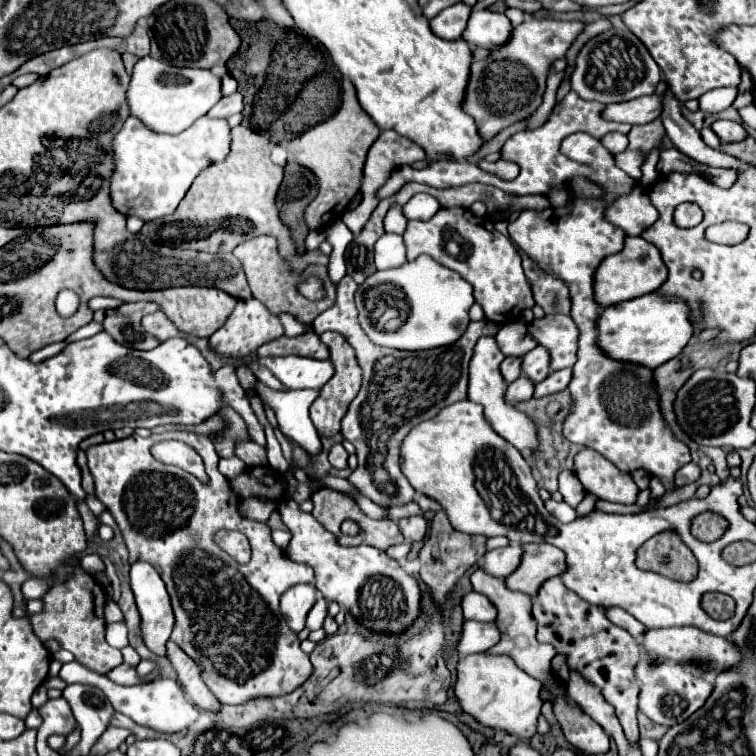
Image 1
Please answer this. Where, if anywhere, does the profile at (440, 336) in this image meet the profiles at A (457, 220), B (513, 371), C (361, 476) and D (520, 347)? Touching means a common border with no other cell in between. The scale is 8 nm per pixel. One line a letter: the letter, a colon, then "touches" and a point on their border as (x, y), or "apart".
A: touches (448, 268)
B: apart
C: touches (397, 348)
D: apart

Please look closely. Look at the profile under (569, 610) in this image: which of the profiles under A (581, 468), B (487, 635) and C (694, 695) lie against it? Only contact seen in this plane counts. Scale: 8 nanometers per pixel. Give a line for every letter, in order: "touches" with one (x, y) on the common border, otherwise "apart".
A: apart
B: apart
C: touches (638, 681)

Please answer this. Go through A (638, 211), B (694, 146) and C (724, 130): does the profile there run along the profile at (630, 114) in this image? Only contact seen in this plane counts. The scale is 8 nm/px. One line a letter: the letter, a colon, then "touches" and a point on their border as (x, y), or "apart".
A: apart
B: touches (661, 105)
C: apart

